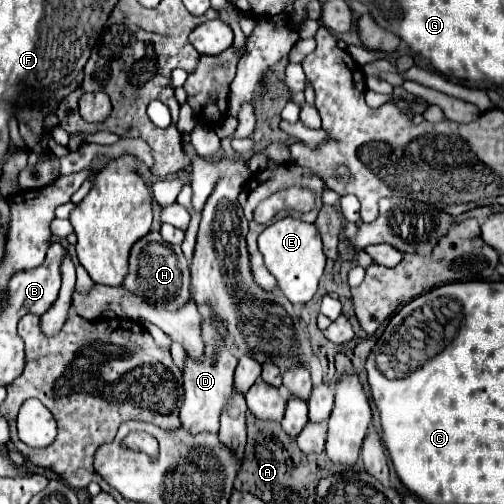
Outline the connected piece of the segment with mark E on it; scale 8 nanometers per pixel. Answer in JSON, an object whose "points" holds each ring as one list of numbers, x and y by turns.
{"points":[[293,217,279,219,265,227,259,235,259,251,265,259,265,267,273,273,279,289,291,303,307,303,315,293,319,279,325,271,327,255,323,251,323,241,313,223,305,223]]}

